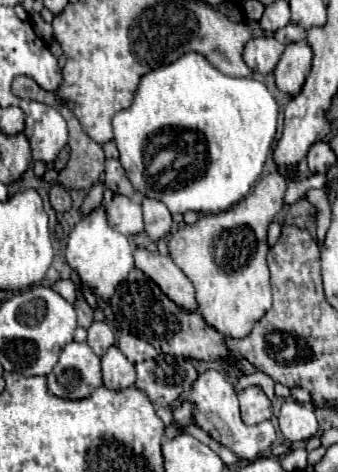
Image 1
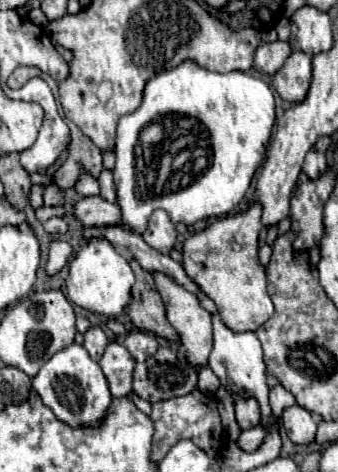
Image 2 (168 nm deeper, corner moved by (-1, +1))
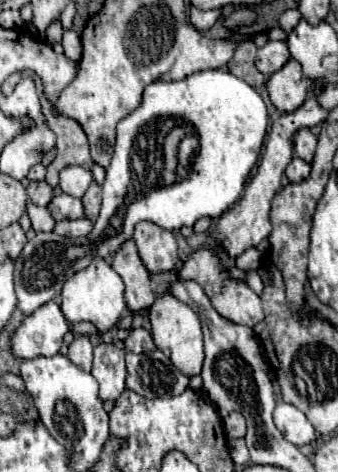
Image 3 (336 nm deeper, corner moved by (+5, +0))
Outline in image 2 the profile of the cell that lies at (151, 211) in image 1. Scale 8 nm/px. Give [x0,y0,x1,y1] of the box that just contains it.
[143,209,177,253]

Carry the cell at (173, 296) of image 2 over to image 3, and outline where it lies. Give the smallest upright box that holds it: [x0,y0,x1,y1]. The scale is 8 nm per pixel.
[151,294,203,376]

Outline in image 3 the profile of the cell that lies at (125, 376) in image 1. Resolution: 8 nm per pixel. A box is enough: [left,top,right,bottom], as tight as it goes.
[91,344,125,400]

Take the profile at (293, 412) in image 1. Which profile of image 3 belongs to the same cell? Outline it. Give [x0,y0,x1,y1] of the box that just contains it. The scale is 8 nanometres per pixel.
[273,402,317,446]

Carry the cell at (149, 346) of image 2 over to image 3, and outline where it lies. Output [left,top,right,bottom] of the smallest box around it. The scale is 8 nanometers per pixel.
[125,328,155,354]

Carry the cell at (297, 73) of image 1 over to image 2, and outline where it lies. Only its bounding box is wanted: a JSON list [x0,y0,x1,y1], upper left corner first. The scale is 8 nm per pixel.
[273,51,311,103]

